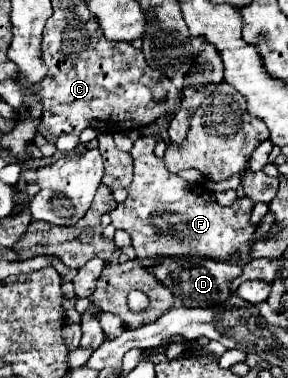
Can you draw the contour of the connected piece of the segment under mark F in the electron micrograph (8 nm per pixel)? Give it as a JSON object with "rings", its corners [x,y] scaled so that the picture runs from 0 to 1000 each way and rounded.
{"rings":[[[479,362],[451,399],[465,421],[465,474],[444,489],[444,521],[396,558],[382,558],[389,595],[458,627],[472,680],[500,696],[569,675],[694,675],[792,690],[806,669],[833,675],[826,701],[868,690],[875,616],[889,595],[868,590],[882,537],[854,521],[819,526],[799,548],[764,548],[750,521],[694,484],[653,484],[569,442],[569,426],[535,410],[542,373],[528,362]]]}

